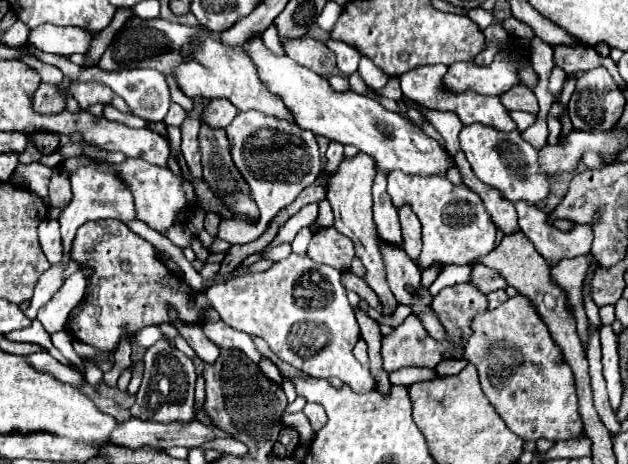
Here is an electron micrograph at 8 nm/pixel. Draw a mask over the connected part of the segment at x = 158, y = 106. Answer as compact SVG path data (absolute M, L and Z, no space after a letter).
M35 54L39 60L47 62L47 64L55 64L57 68L63 70L65 76L71 76L71 80L77 80L77 82L103 82L107 84L109 88L113 88L113 92L117 96L121 96L127 106L131 108L131 112L135 116L141 116L145 120L151 120L151 122L159 122L167 116L167 110L169 110L169 104L171 104L171 98L169 98L169 88L167 88L167 82L165 82L165 74L157 72L157 70L119 70L119 72L103 72L103 68L99 66L91 66L91 68L83 68L83 66L77 66L73 62L67 62L67 60L61 60L53 54Z

